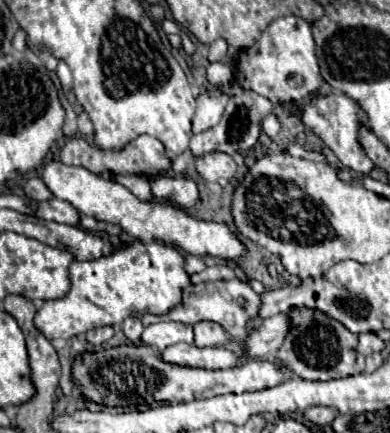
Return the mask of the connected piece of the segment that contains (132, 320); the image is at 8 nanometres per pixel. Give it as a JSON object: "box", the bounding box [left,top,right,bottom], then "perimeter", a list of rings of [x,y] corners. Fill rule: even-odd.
{"box":[122,317,144,343],"perimeter":[[[128,317],[124,323],[122,323],[122,331],[124,331],[124,335],[132,341],[132,343],[140,343],[140,335],[142,335],[142,331],[144,331],[144,327],[142,327],[142,323],[140,323],[140,319],[136,319],[136,317]]]}

